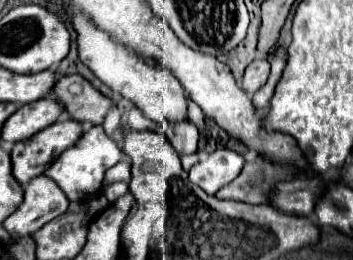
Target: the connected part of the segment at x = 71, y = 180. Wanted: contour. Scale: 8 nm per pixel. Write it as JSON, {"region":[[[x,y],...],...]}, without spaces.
{"region":[[[95,125],[89,131],[85,131],[83,137],[75,145],[71,145],[69,149],[63,151],[57,157],[57,161],[53,161],[51,167],[45,171],[45,175],[63,189],[63,193],[67,195],[69,201],[87,201],[99,191],[105,171],[111,169],[113,165],[117,165],[121,159],[123,159],[123,149],[121,149],[119,141],[109,137],[101,125]]]}

